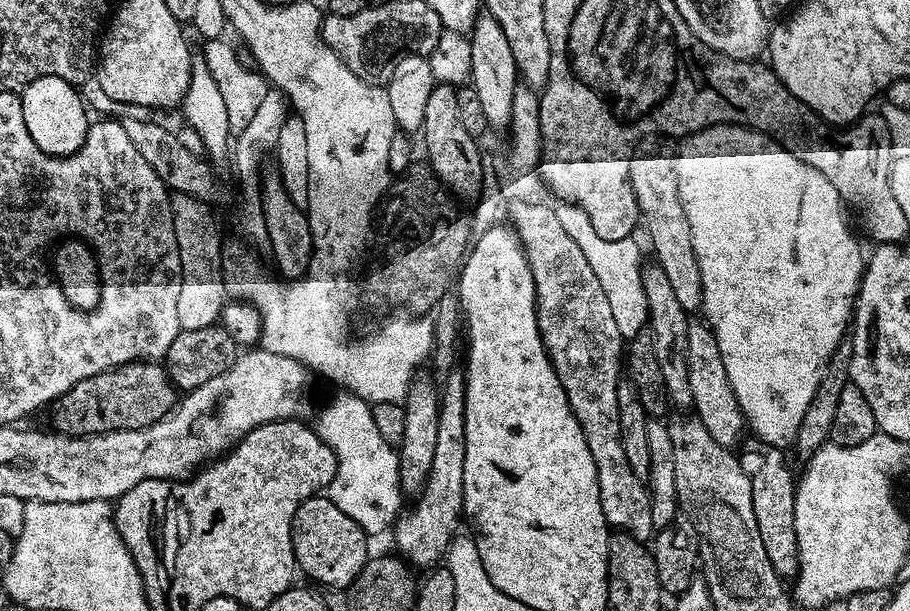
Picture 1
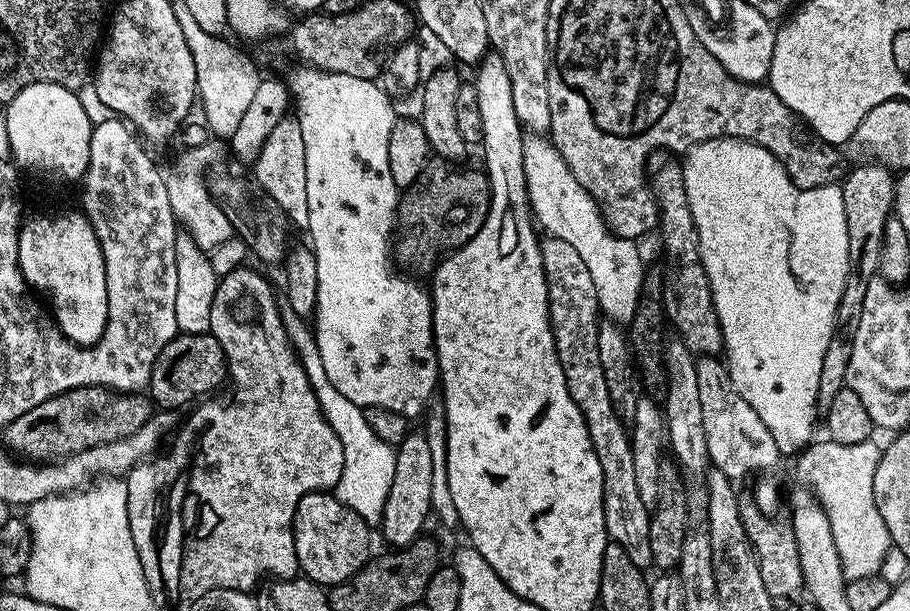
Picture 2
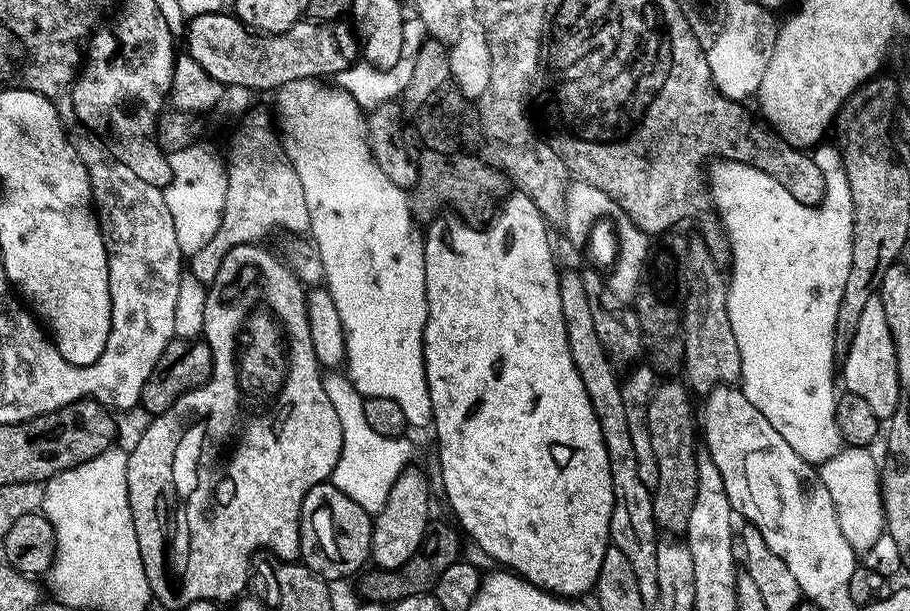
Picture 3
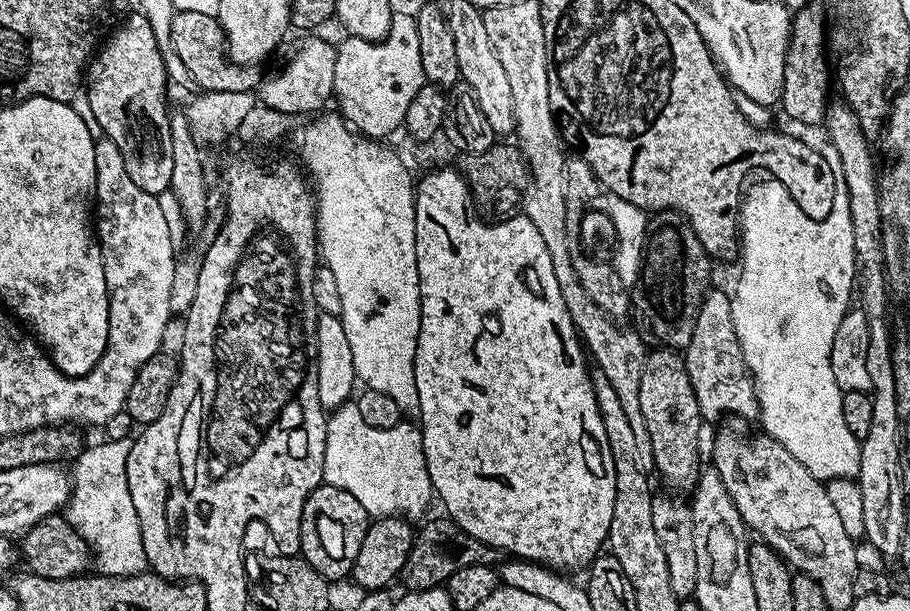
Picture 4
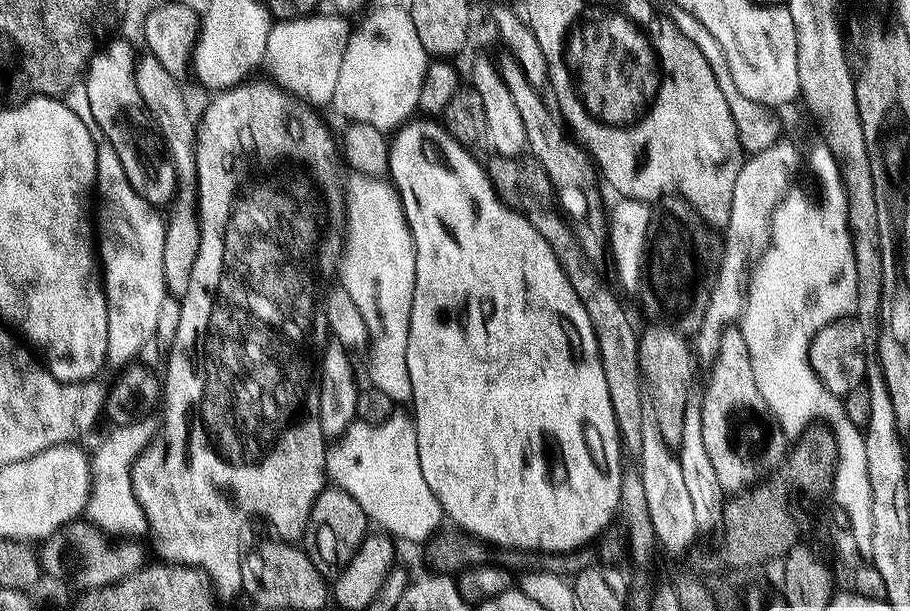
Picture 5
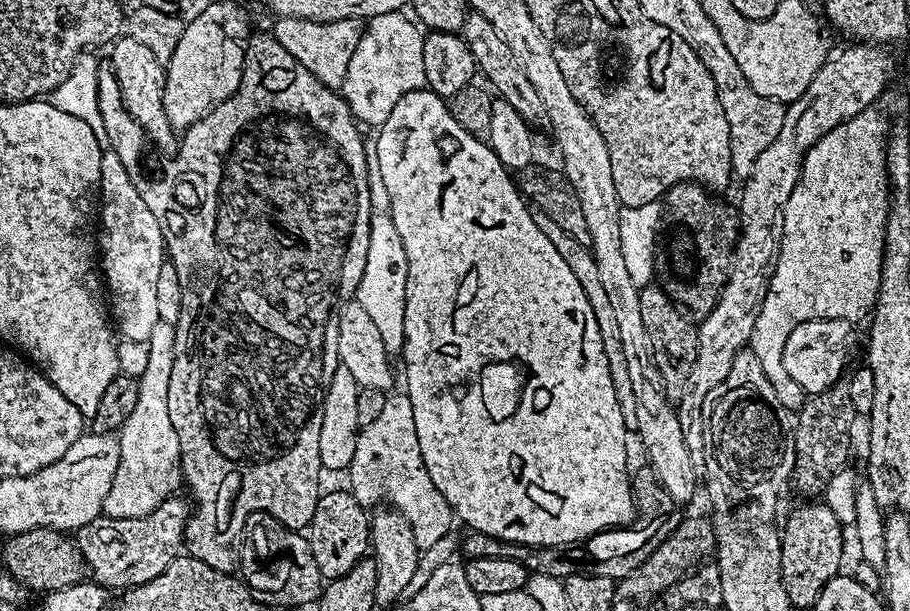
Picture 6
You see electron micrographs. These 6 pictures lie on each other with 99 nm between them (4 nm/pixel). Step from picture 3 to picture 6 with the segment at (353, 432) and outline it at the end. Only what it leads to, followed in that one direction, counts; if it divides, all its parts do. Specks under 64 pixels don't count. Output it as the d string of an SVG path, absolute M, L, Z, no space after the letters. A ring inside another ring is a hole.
M406 394L389 395L382 414L370 426L360 429L352 465L346 469L347 476L352 483L350 491L360 504L380 506L387 502L399 510L421 550L438 542L442 534L453 531L452 508L446 498L438 494L438 486L430 482L430 474L426 474L426 466L420 457L418 434L414 430L414 410Z

